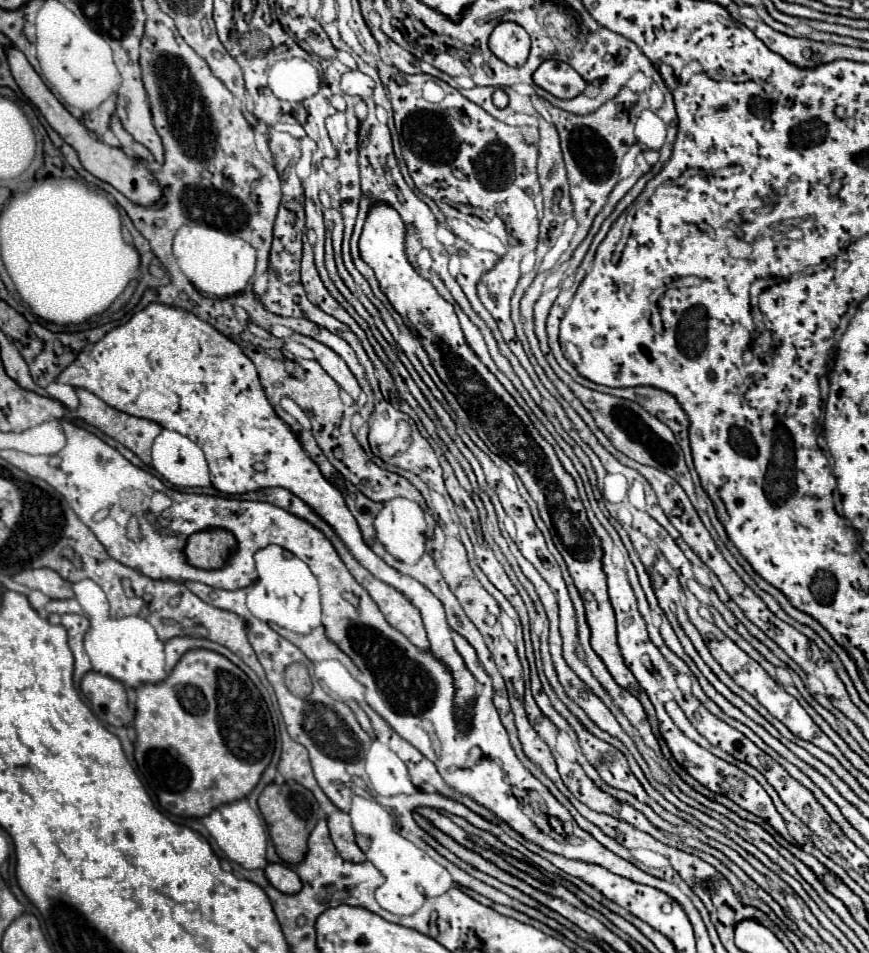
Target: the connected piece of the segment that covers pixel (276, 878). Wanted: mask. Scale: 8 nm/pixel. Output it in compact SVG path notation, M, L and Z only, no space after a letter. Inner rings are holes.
M267 864L265 876L277 890L283 890L285 894L295 894L295 890L299 890L299 876L283 864Z

